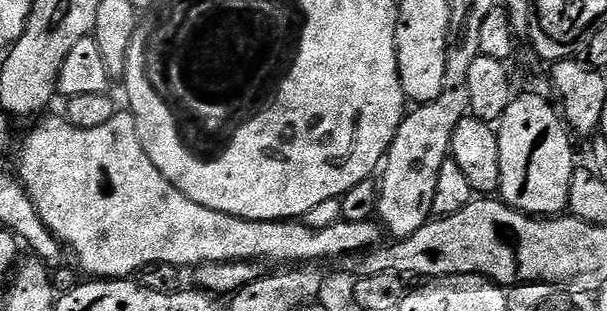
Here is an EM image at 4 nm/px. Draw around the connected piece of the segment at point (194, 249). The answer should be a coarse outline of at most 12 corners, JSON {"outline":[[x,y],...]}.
{"outline":[[134,116],[39,119],[16,175],[90,278],[300,266],[377,219],[242,220],[192,202]]}

